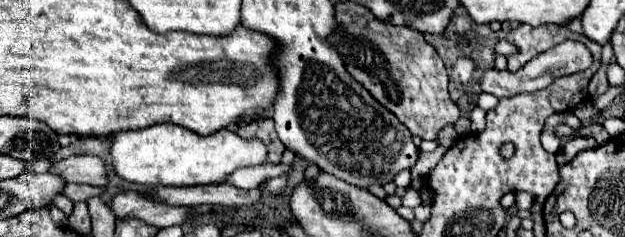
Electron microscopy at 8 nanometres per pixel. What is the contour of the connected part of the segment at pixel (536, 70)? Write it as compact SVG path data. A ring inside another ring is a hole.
M566 40L566 42L546 50L544 54L538 54L524 68L520 68L518 72L510 72L510 70L502 70L502 72L500 70L486 70L482 80L480 80L480 86L482 86L484 92L494 94L496 98L508 98L508 96L516 96L516 94L528 94L528 92L542 90L542 88L550 86L556 78L582 72L582 70L590 68L590 64L592 64L590 50L584 44L580 44L580 42Z

